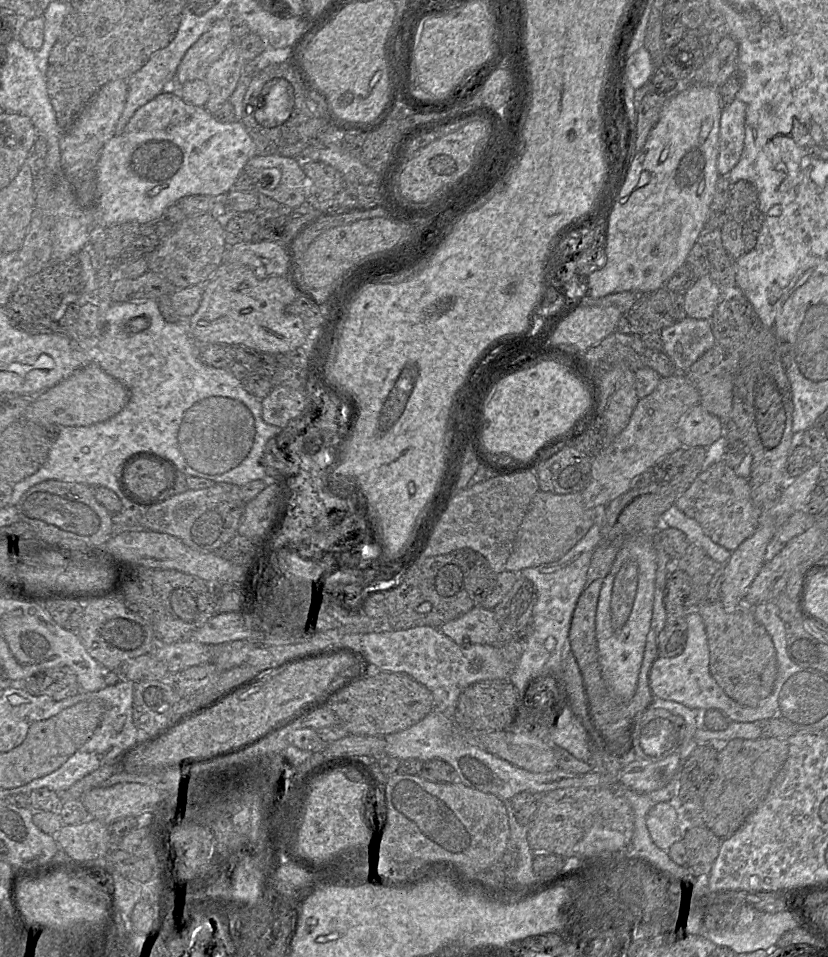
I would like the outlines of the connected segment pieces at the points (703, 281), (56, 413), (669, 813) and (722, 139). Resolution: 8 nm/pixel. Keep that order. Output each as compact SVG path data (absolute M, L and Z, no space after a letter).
M709 277L697 278L684 293L684 314L695 319L710 320L719 301L719 288Z
M90 363L43 394L34 397L23 417L41 425L90 426L118 414L127 405L128 400L129 392L120 381L108 375L97 364Z
M675 802L655 804L646 816L646 827L653 843L667 851L675 842L682 841L680 809Z
M735 98L729 106L723 107L718 133L717 169L720 176L727 176L741 157L745 139L745 118L746 105L741 100Z

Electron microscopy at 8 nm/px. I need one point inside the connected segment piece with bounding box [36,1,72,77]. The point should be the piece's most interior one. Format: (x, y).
(54, 15)

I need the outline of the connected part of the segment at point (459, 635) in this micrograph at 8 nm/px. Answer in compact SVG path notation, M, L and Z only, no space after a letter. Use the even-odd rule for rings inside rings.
M475 607L460 618L435 629L439 629L444 635L461 646L470 646L473 644L500 645L500 626L496 620L494 611L483 607Z

